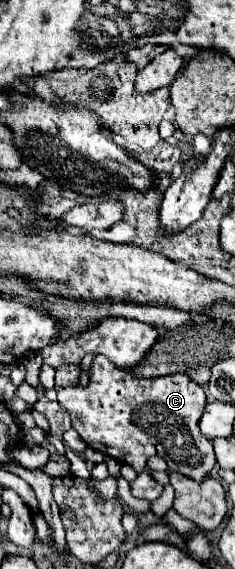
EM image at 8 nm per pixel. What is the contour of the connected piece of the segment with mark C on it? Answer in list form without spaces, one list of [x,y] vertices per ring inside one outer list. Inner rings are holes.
[[[96,355],[92,361],[88,387],[54,387],[54,389],[58,393],[58,403],[70,413],[72,427],[78,431],[82,441],[88,447],[118,459],[120,463],[128,463],[130,467],[134,467],[136,473],[146,469],[146,459],[150,455],[164,457],[170,471],[178,471],[196,481],[204,479],[216,463],[212,441],[206,439],[198,429],[198,421],[206,407],[206,393],[198,383],[188,379],[188,375],[178,373],[178,375],[138,379],[118,369],[114,363],[110,363],[110,359],[104,359],[104,355]]]

